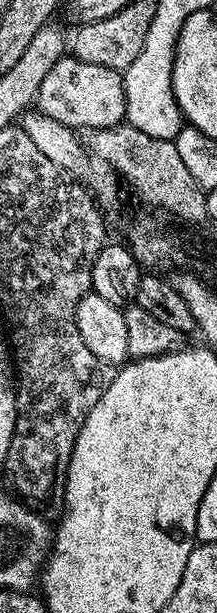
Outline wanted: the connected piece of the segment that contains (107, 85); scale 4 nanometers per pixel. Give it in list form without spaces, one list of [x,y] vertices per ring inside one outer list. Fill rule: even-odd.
[[[65,54],[39,86],[35,108],[74,130],[113,128],[125,120],[125,81],[116,68],[95,66],[95,62],[83,62],[78,56]]]

